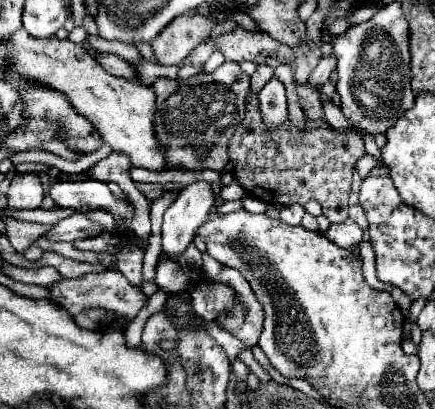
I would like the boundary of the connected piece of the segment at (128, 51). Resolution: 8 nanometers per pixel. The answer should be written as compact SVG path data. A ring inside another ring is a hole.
M88 36L88 44L90 44L90 48L94 48L96 52L102 52L102 54L114 54L120 58L130 58L132 62L140 60L140 54L138 54L136 46L132 46L132 44L108 42L108 40L102 40L98 36Z

